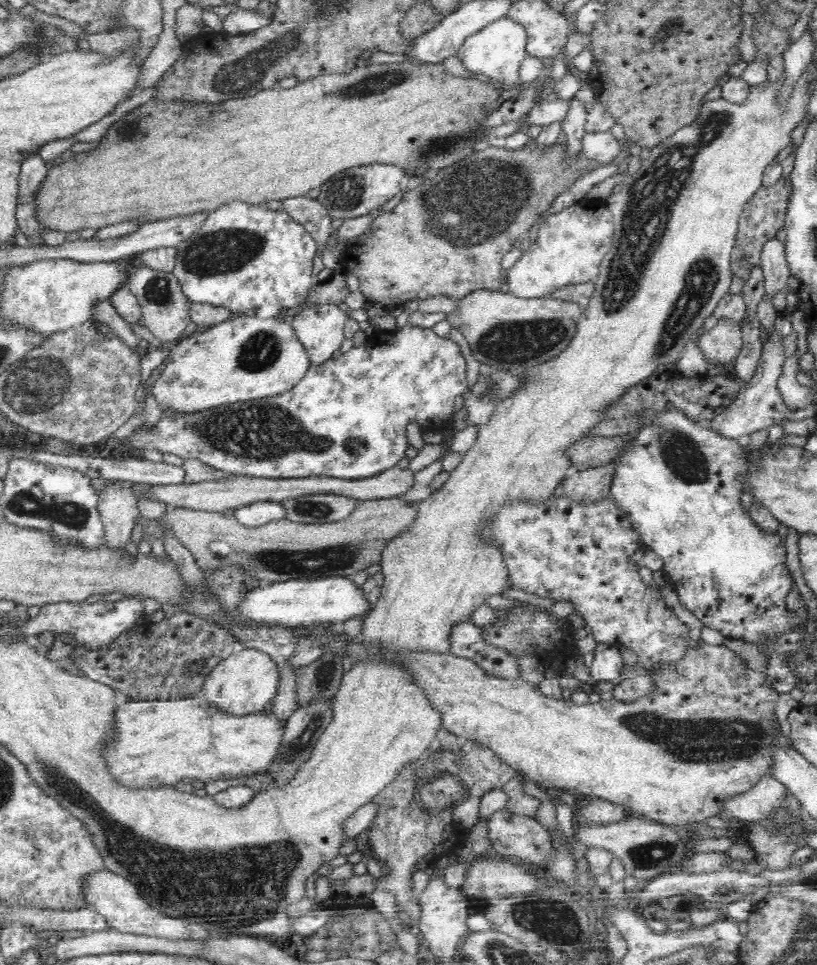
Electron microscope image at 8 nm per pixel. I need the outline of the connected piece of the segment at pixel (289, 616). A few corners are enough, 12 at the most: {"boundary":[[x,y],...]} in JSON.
{"boundary":[[351,576],[270,582],[244,617],[268,625],[366,619]]}

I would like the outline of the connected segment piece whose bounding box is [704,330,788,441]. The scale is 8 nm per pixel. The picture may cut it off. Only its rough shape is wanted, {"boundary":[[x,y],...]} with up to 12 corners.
{"boundary":[[776,330],[754,378],[704,423],[745,440],[786,419],[778,377],[787,359]]}

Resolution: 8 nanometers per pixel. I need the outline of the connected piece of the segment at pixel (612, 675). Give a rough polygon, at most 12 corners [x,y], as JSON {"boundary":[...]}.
{"boundary":[[597,643],[592,680],[612,682],[624,660],[618,646]]}

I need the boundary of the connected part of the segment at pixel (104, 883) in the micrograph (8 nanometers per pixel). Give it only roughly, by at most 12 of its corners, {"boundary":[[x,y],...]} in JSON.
{"boundary":[[98,870],[86,906],[120,932],[206,940],[198,924],[152,908],[130,880]]}

